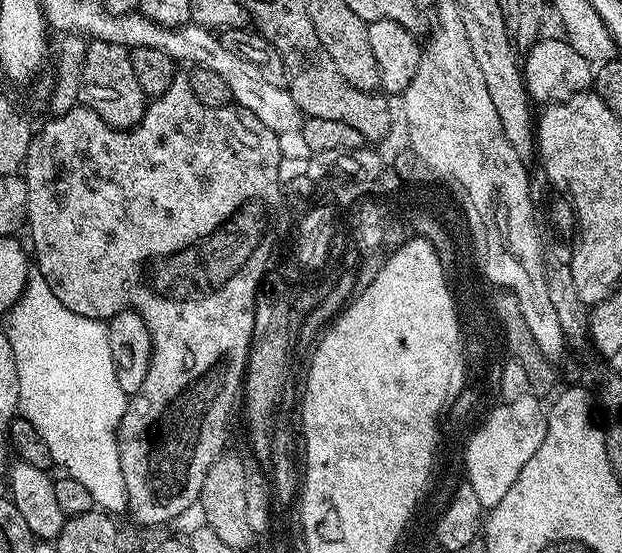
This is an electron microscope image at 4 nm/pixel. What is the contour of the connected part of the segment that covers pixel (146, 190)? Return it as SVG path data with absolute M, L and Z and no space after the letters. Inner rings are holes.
M176 78L176 80L174 80L174 82L173 82L173 83L172 83L172 84L171 84L171 85L170 85L170 86L169 86L169 90L165 90L165 94L161 94L161 95L160 95L160 96L156 96L156 97L154 97L154 99L152 99L152 100L151 100L151 101L150 101L150 103L148 103L148 106L147 106L147 110L146 110L146 112L144 112L144 114L143 114L143 116L142 116L142 118L140 118L140 120L139 120L139 123L137 123L137 124L135 124L135 125L133 125L133 127L131 127L131 128L129 128L129 129L125 129L125 128L115 128L115 127L113 127L113 126L112 126L112 125L111 125L111 124L107 124L107 123L106 123L106 122L105 122L105 118L101 118L101 114L97 114L97 113L96 113L96 112L95 112L95 111L93 111L93 110L92 110L92 108L88 108L88 107L86 107L86 106L77 106L77 107L76 107L76 108L74 108L74 109L73 109L73 110L69 110L69 114L65 114L65 115L64 115L64 116L51 116L51 117L50 117L50 119L48 119L48 121L49 121L49 122L48 122L48 124L47 124L47 125L45 125L45 126L44 126L44 128L43 128L43 129L41 129L41 130L40 130L40 132L39 132L39 129L38 129L38 131L36 131L36 132L35 132L35 133L34 133L34 135L32 135L32 138L31 138L31 141L30 141L30 142L29 142L29 150L28 150L28 151L27 151L27 157L26 157L26 158L25 158L25 162L24 162L24 163L23 163L23 167L22 167L22 169L21 169L21 175L22 175L22 178L23 178L23 180L24 180L24 181L25 181L25 182L26 182L26 183L27 183L27 193L28 193L28 194L29 194L29 202L28 202L28 203L27 203L27 222L26 222L26 225L25 225L25 228L26 228L26 231L28 231L28 230L29 230L29 231L31 231L31 244L30 244L30 243L29 243L29 248L30 248L30 251L31 251L31 252L32 252L32 253L33 253L33 264L34 264L34 267L35 267L35 264L36 264L36 266L37 266L37 267L39 267L39 268L36 268L36 269L37 269L37 272L38 272L38 275L41 275L41 276L43 276L43 277L44 277L44 278L45 278L45 282L49 282L49 290L53 290L53 294L57 294L57 298L58 298L58 299L59 299L59 300L60 300L60 301L61 301L61 303L63 303L63 304L64 304L64 305L65 305L65 306L69 306L69 310L73 310L73 314L81 314L81 315L82 315L82 316L84 316L84 317L85 317L85 318L93 318L93 319L94 319L94 320L101 320L101 321L104 321L104 322L106 322L106 321L108 321L108 320L110 320L110 319L111 319L111 317L112 317L112 316L116 316L116 314L118 314L118 313L119 313L119 312L126 312L126 311L128 311L128 310L130 310L130 311L133 311L133 312L136 312L136 314L137 314L137 315L139 315L139 316L140 316L140 318L141 318L141 319L142 319L142 320L144 320L144 322L146 322L146 324L147 324L147 327L148 327L148 328L150 328L150 330L151 330L151 365L150 365L150 366L149 366L149 370L148 370L148 371L147 371L147 373L146 373L146 374L145 374L145 382L141 382L141 390L137 390L137 394L136 394L136 395L135 395L135 396L132 396L132 397L130 397L130 399L128 399L128 401L127 401L127 408L126 408L126 409L125 409L125 410L124 410L124 412L123 412L123 417L121 417L121 419L119 419L119 431L118 431L118 433L117 433L117 439L118 439L118 442L119 442L119 461L120 461L120 462L121 462L121 474L122 474L122 475L123 475L123 477L124 477L124 478L125 478L125 490L126 490L126 491L127 491L127 512L128 512L128 513L129 513L129 516L132 516L132 518L133 518L133 519L135 519L135 520L136 520L136 522L137 522L137 523L139 523L139 524L168 524L168 525L170 525L170 524L171 524L171 523L172 523L172 522L173 522L173 521L174 521L174 520L175 520L175 519L176 519L176 518L178 518L178 516L179 516L179 515L180 515L180 514L181 514L181 510L189 510L189 506L193 506L193 505L194 505L194 504L195 504L195 503L197 503L197 501L198 501L198 499L199 499L199 495L200 495L200 494L201 494L201 486L203 486L203 485L204 485L204 479L205 479L205 474L207 474L207 473L208 473L208 471L209 471L209 468L210 468L210 467L211 467L211 466L213 466L213 464L214 464L214 462L215 462L215 460L216 460L216 459L218 459L218 457L219 457L219 456L221 456L221 455L222 455L222 454L224 454L224 452L225 452L225 449L226 449L226 448L227 448L227 447L228 447L228 446L226 446L226 444L227 444L227 423L229 423L229 422L230 422L230 420L231 420L231 411L233 411L233 410L234 410L234 408L235 408L235 411L236 411L236 408L237 408L237 401L238 401L238 400L239 400L239 399L240 399L240 396L241 396L241 389L242 389L242 387L243 387L243 377L244 377L244 375L245 375L245 373L246 373L246 370L247 370L247 356L248 356L248 354L250 354L250 352L251 352L251 339L252 339L252 338L253 338L253 330L254 330L254 329L255 329L255 302L256 302L256 299L257 299L257 293L258 293L258 291L259 291L259 289L260 289L260 287L261 287L261 285L262 285L262 283L263 283L263 281L264 281L264 279L265 279L265 267L264 267L264 268L263 268L263 264L267 264L267 263L268 263L268 264L267 264L267 265L270 265L270 264L271 264L271 263L272 263L272 261L271 261L271 262L270 262L270 260L271 260L271 239L273 239L273 238L274 238L274 236L275 236L275 220L274 220L274 218L273 218L273 217L271 217L271 215L273 215L273 214L274 214L274 212L275 212L275 207L277 207L277 206L278 206L278 204L279 204L279 199L281 199L281 198L282 198L282 197L283 197L283 198L284 198L284 196L285 196L285 188L284 188L284 185L283 185L283 184L282 184L282 183L281 183L281 178L280 178L280 182L279 182L279 164L280 164L280 165L281 165L281 157L280 157L280 154L279 154L279 137L278 137L278 135L277 135L277 133L276 133L276 132L274 132L274 131L273 131L273 130L269 130L269 126L265 126L265 122L261 122L261 118L257 118L257 114L253 114L253 113L252 113L252 112L250 112L250 111L249 111L249 110L245 110L245 109L244 109L244 108L240 108L240 107L238 107L238 106L228 106L228 107L226 107L226 108L214 108L214 107L213 107L213 106L205 106L205 102L201 102L201 98L197 98L197 94L193 94L193 86L192 86L192 85L191 85L191 81L190 81L190 79L187 79L187 78Z

